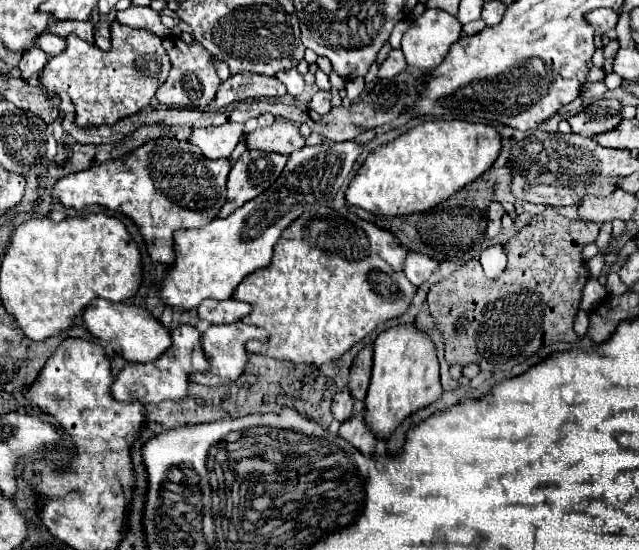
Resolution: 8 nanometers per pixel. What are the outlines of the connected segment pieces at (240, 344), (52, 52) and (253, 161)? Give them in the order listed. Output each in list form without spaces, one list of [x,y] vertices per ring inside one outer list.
[[[243,322],[225,324],[225,326],[209,326],[207,332],[203,332],[203,352],[205,352],[211,368],[207,372],[193,374],[191,380],[197,384],[203,384],[203,386],[221,386],[221,384],[235,382],[239,376],[243,376],[243,372],[247,368],[247,350],[245,350],[247,340],[261,340],[261,342],[269,340],[269,332],[263,328],[247,326]]]
[[[45,32],[45,34],[41,34],[41,38],[37,38],[37,46],[47,56],[57,56],[57,54],[61,54],[65,50],[65,40],[63,38],[57,38],[51,32]]]
[[[247,150],[239,156],[233,170],[229,172],[227,182],[227,202],[219,212],[219,218],[233,214],[239,206],[257,198],[267,190],[285,168],[287,156],[277,152]]]

